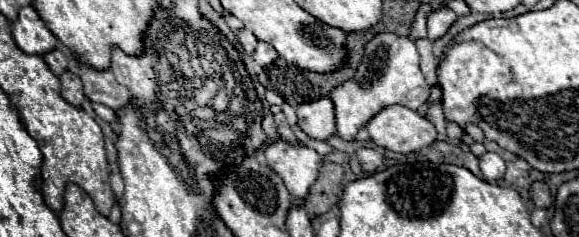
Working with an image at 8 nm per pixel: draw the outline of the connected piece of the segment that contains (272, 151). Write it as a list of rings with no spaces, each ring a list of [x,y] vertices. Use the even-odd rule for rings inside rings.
[[[283,138],[267,144],[265,158],[267,164],[285,180],[293,204],[299,204],[307,198],[307,192],[323,166],[323,156],[317,150]]]

